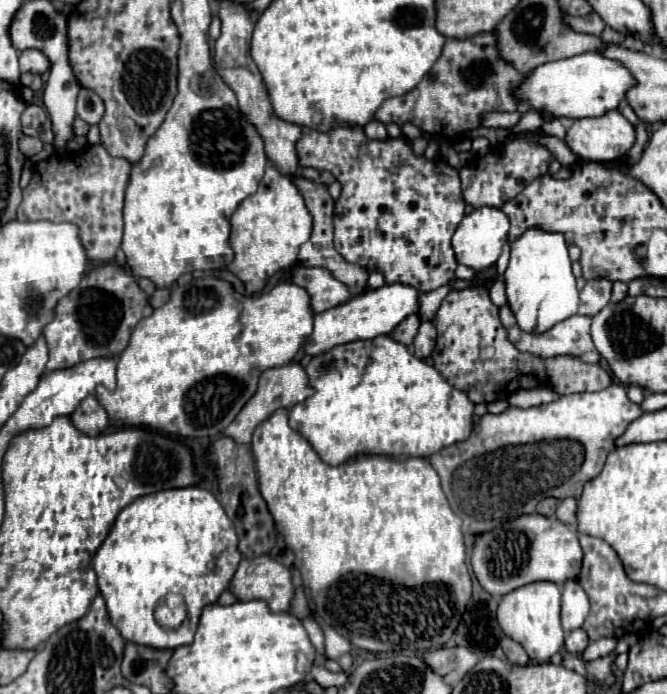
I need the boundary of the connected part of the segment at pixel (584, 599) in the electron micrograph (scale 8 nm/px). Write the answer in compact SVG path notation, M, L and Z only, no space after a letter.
M566 580L562 584L562 628L564 632L572 632L580 628L588 616L590 602L586 592L580 588L576 580Z

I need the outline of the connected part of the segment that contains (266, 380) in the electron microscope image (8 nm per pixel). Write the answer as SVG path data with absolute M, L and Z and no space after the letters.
M298 362L292 364L284 364L284 366L276 366L276 368L268 368L258 382L258 390L252 396L252 400L248 400L248 404L242 408L242 412L236 416L236 420L224 430L226 436L230 436L232 440L236 440L238 444L250 444L252 432L254 428L266 420L274 410L278 408L290 408L302 400L306 400L308 396L312 396L312 386L308 384L308 374L304 372L304 366Z

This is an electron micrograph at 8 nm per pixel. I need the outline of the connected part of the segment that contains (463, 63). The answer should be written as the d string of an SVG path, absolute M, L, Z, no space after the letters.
M482 32L466 40L448 38L442 56L424 76L424 80L412 92L388 98L378 108L374 118L384 124L412 122L434 136L438 134L440 138L452 138L464 130L478 128L480 114L484 112L516 112L520 98L514 94L514 90L518 90L524 80L526 76L516 72L516 68L512 68L512 64L500 56L496 32Z

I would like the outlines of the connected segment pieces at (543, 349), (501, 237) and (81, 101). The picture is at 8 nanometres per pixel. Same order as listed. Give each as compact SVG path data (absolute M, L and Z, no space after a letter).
M502 306L500 308L500 320L502 320L502 324L508 330L508 338L522 352L530 352L530 354L536 354L540 358L550 358L550 356L558 356L558 354L572 354L572 356L582 358L584 362L600 362L602 360L600 352L596 352L596 348L592 344L592 338L590 338L590 322L592 322L590 316L580 316L580 314L570 316L568 320L562 320L560 324L552 326L544 334L532 334L532 332L520 330L520 326L516 324L516 318L514 318L510 306Z
M488 206L474 208L468 216L462 218L458 230L452 236L452 248L456 252L458 264L470 266L472 270L484 270L496 264L504 244L508 242L508 228L510 228L508 216L500 208L488 208Z
M82 88L78 94L78 116L88 124L98 124L104 116L104 102L100 96L88 88Z

